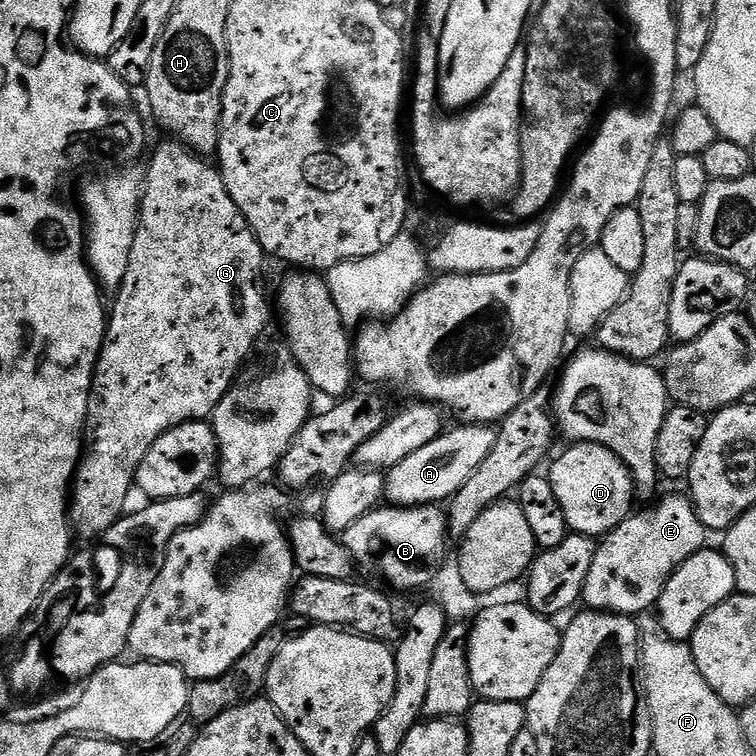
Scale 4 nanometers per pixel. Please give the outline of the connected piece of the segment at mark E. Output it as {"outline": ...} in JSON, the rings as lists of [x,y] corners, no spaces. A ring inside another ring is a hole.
{"outline":[[[687,495],[664,496],[653,508],[645,512],[633,511],[628,519],[599,541],[594,562],[590,562],[590,574],[586,574],[583,603],[598,612],[619,612],[622,616],[635,617],[649,611],[648,607],[659,601],[666,582],[675,574],[676,568],[705,547],[704,523],[698,518],[696,508]]]}

